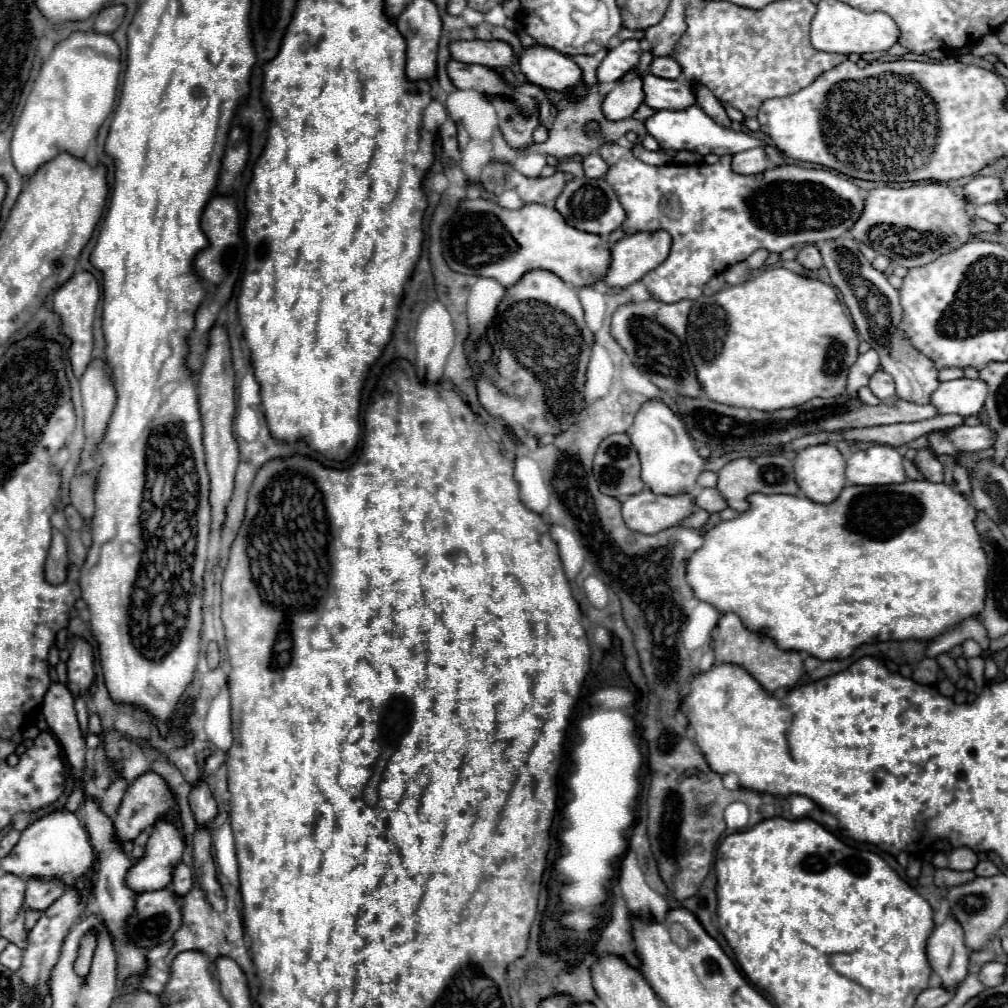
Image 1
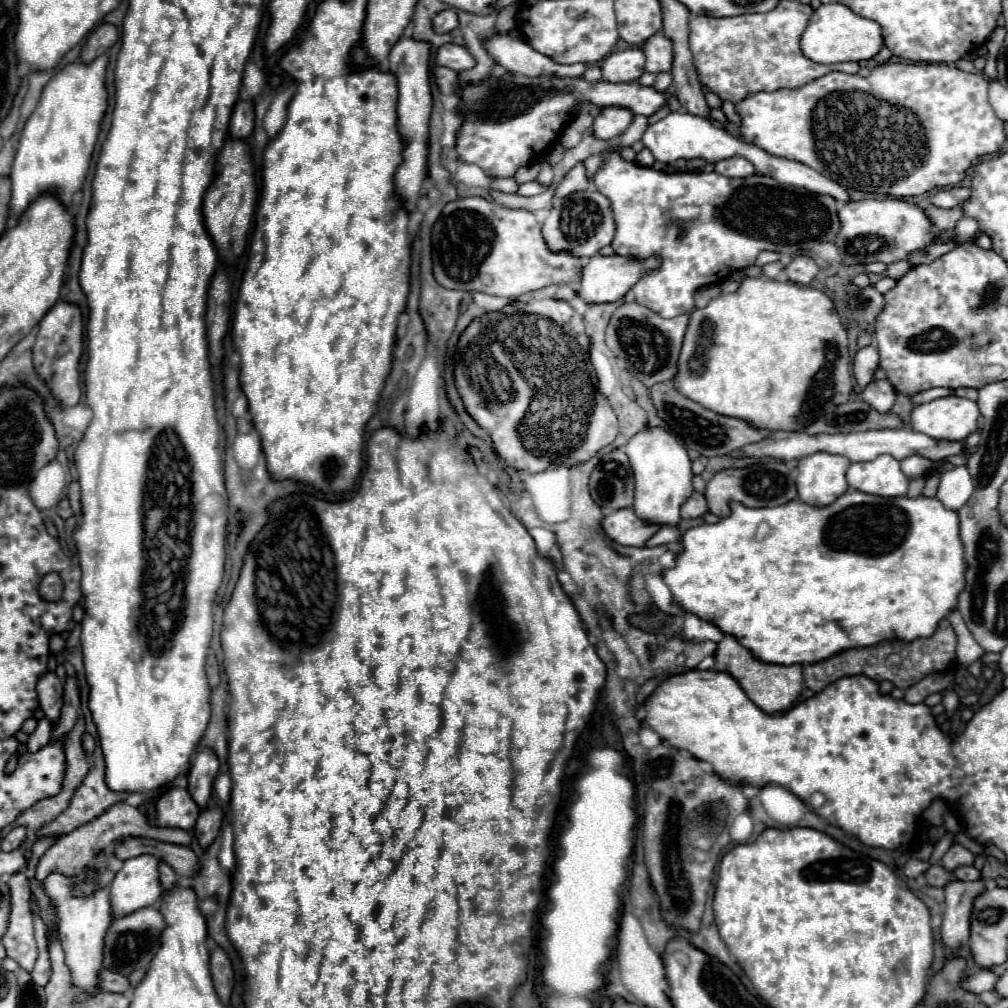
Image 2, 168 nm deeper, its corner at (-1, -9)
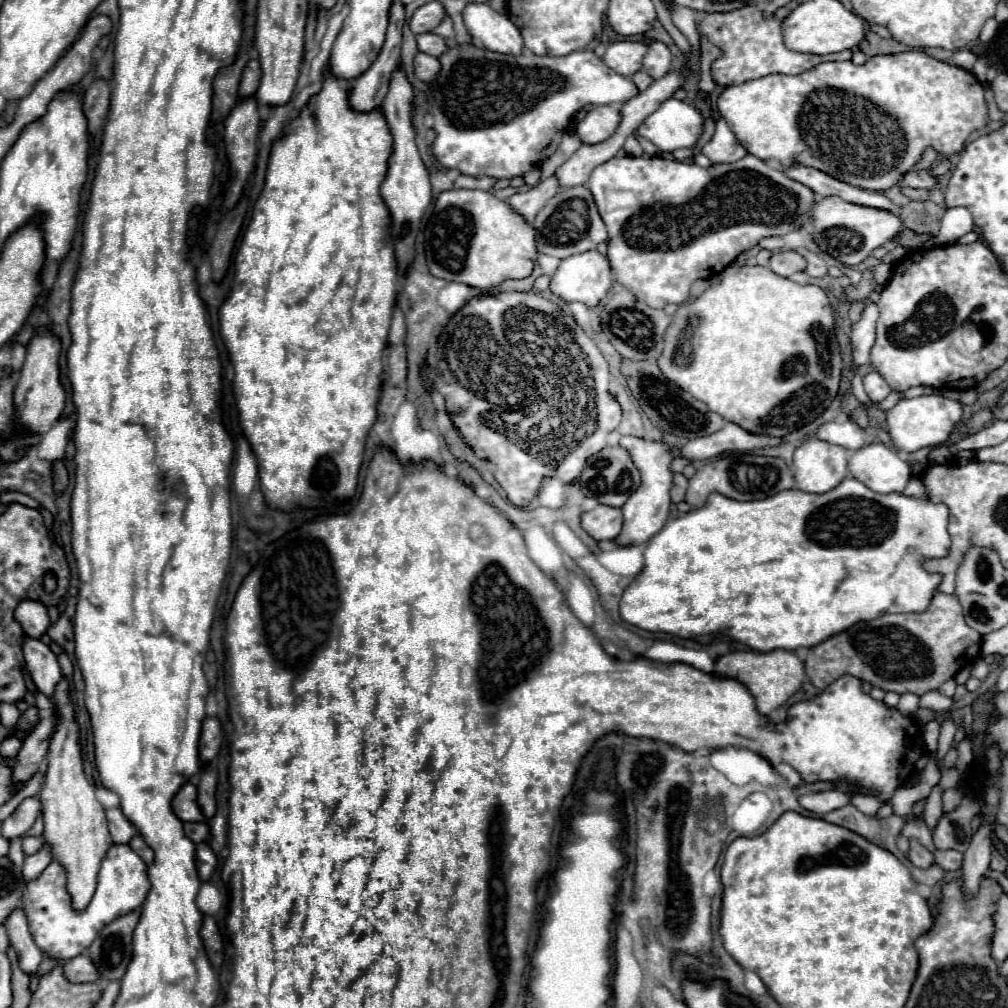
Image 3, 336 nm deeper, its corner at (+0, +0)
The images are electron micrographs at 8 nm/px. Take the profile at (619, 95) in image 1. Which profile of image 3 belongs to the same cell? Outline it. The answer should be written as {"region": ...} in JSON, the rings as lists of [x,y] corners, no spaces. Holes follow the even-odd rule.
{"region":[[[611,105],[593,107],[575,127],[577,137],[585,145],[595,145],[609,139],[619,125],[619,111]]]}

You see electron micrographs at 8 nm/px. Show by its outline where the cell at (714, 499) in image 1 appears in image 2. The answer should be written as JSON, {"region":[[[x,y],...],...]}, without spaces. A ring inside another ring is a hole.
{"region":[[[694,492],[688,502],[682,504],[682,518],[702,518],[704,514],[708,514],[708,504],[706,498],[698,492]]]}

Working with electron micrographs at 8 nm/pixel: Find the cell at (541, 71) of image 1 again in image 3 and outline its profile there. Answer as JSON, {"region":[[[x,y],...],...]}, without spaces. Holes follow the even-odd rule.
{"region":[[[467,3],[463,9],[463,21],[477,45],[507,55],[521,53],[523,39],[519,29],[509,21],[507,15],[497,13],[487,3]]]}

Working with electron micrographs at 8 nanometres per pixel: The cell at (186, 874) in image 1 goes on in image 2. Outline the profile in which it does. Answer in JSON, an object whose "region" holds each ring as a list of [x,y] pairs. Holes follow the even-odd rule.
{"region":[[[160,862],[160,882],[162,882],[162,888],[164,888],[166,892],[172,890],[172,888],[176,886],[176,882],[178,882],[176,872],[174,872],[166,862]]]}

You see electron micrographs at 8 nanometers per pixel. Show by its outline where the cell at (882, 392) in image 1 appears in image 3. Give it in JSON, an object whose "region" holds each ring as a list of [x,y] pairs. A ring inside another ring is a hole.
{"region":[[[871,371],[871,373],[867,373],[865,377],[863,377],[863,387],[865,387],[865,393],[869,395],[869,399],[871,401],[883,401],[889,393],[891,393],[891,387],[885,383],[885,379],[879,375],[879,373],[875,373],[875,371]]]}

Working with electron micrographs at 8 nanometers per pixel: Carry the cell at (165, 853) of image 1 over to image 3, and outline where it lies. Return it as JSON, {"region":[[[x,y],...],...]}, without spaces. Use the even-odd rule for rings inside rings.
{"region":[[[111,845],[101,861],[97,873],[97,889],[91,897],[89,905],[81,911],[73,909],[71,895],[67,891],[67,877],[65,869],[59,861],[51,861],[43,875],[29,881],[23,893],[23,911],[27,915],[29,933],[33,935],[37,947],[53,957],[55,961],[67,961],[69,957],[77,957],[83,949],[87,949],[95,935],[111,923],[113,919],[127,915],[129,911],[139,909],[143,903],[143,895],[147,895],[147,865],[141,861],[137,853],[131,851],[129,845]]]}

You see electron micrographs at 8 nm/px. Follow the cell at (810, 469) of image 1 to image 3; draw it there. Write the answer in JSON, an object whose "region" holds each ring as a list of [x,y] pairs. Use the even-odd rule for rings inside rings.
{"region":[[[807,439],[795,449],[793,471],[797,489],[805,493],[827,493],[847,477],[849,451],[821,441]]]}

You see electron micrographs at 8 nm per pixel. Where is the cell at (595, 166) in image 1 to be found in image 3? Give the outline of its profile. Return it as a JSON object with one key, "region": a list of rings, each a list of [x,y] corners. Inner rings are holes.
{"region":[[[549,177],[545,181],[539,181],[535,187],[523,193],[515,193],[507,203],[513,207],[515,213],[519,213],[527,223],[535,221],[535,215],[543,209],[543,205],[559,191],[559,183],[555,183],[555,177]]]}

